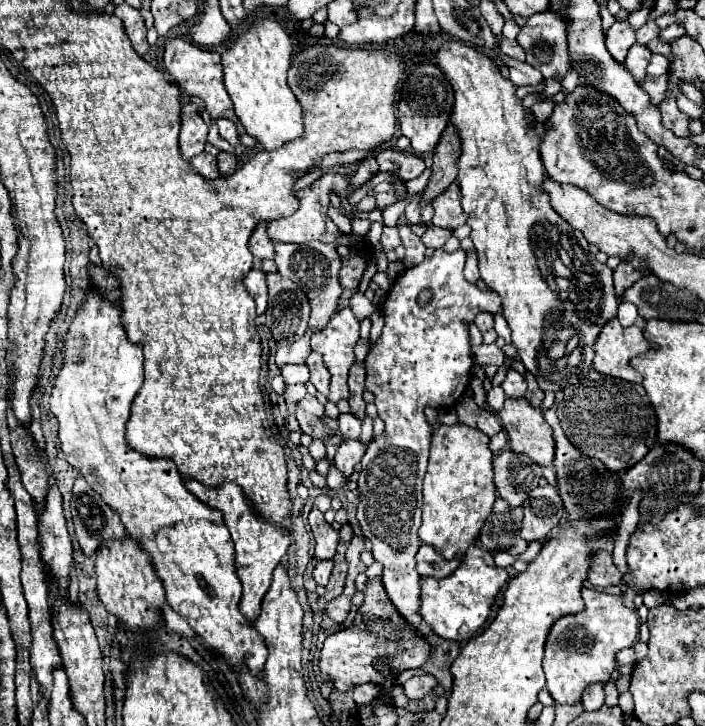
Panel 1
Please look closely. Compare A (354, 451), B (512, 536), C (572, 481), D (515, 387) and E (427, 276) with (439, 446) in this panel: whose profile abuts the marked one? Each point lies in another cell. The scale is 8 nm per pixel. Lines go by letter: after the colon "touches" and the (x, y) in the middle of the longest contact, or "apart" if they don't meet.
A: apart
B: touches (486, 519)
C: apart
D: apart
E: touches (422, 485)

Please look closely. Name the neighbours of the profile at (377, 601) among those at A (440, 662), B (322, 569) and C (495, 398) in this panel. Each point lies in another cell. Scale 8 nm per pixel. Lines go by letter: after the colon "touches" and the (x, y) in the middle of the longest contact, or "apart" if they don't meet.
A: touches (430, 644)
B: apart
C: apart

